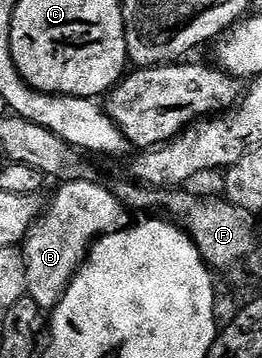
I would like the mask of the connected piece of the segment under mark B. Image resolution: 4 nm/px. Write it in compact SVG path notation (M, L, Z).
M71 180L60 185L61 188L48 201L41 217L33 223L33 228L23 241L23 251L27 262L27 290L28 299L33 300L40 308L52 310L63 298L69 288L74 274L85 262L89 249L94 243L106 236L108 232L115 232L126 223L127 209L121 205L119 198L115 198L112 187L101 185L94 180Z

